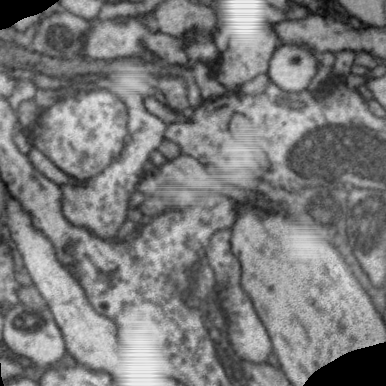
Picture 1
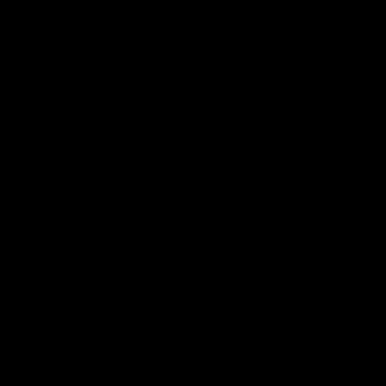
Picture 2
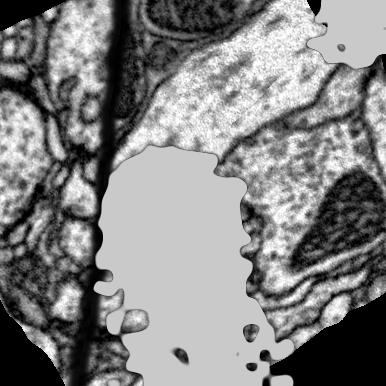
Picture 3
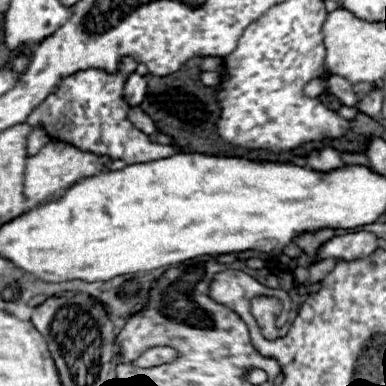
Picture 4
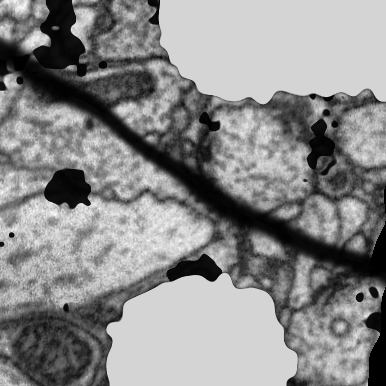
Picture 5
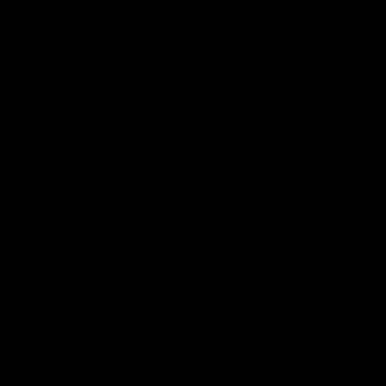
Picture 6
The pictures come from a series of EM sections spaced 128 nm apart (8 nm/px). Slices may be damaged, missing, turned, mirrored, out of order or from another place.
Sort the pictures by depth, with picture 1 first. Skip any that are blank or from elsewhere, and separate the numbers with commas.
1, 5, 3, 4

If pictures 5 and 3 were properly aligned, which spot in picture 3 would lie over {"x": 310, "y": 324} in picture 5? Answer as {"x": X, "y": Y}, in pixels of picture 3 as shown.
{"x": 28, "y": 154}

